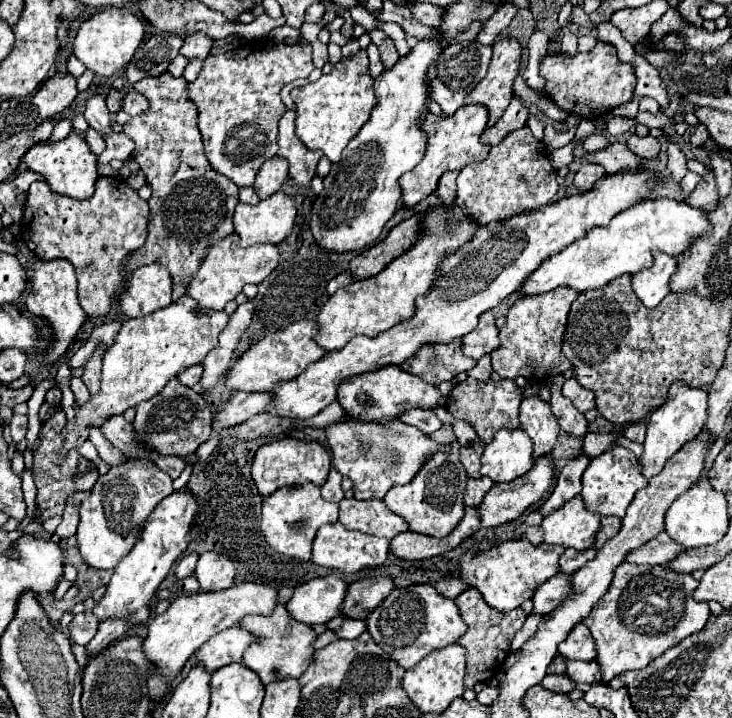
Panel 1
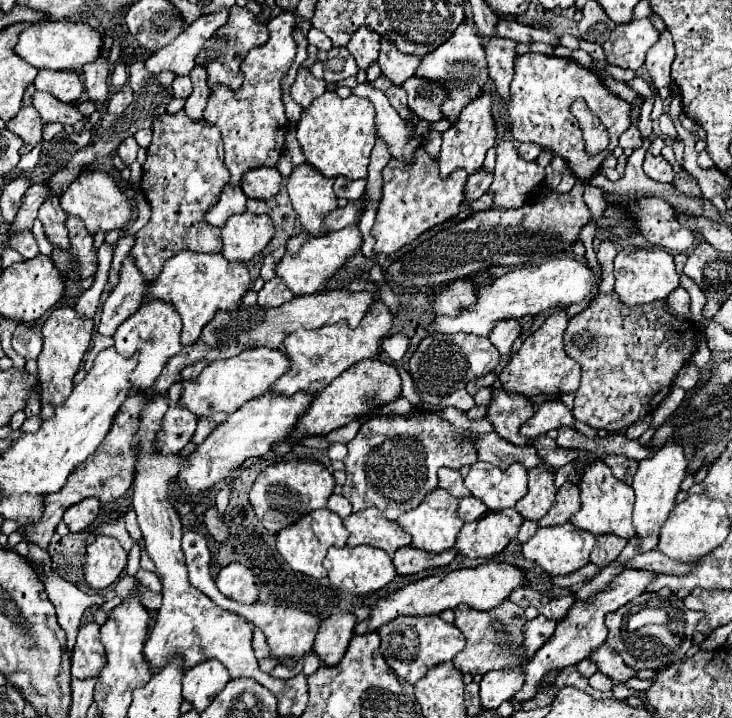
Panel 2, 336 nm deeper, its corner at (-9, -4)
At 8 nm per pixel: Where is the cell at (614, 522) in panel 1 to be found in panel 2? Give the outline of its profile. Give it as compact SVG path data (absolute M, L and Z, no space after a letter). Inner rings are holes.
M596 536L596 544L592 548L590 562L600 566L600 568L606 568L610 562L614 562L620 556L624 546L626 546L624 538L618 538L618 536Z

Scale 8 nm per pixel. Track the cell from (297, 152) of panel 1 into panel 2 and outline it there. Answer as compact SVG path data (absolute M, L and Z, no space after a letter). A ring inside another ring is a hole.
M302 164L294 168L288 178L288 196L296 210L302 228L310 236L328 234L324 228L324 216L338 208L338 200L332 190L334 178L324 178L316 168Z

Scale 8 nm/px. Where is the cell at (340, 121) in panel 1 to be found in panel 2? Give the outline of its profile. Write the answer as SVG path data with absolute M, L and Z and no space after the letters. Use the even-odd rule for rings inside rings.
M324 92L316 98L298 122L296 138L306 156L306 162L326 178L346 176L348 180L366 178L370 152L376 142L372 104L358 96L340 98L336 92Z

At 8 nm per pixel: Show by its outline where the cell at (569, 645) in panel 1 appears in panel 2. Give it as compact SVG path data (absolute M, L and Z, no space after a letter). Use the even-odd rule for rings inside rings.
M602 644L596 652L592 652L590 656L596 664L598 664L598 670L606 676L610 676L616 684L618 682L626 682L630 678L636 676L636 672L632 668L628 668L622 660L620 660L620 654L612 648L608 648L606 644Z

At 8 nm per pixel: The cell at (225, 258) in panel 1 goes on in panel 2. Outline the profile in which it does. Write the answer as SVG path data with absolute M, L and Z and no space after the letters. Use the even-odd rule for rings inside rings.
M184 250L164 264L160 276L148 286L146 300L164 300L176 308L176 312L182 318L180 342L182 346L188 346L198 340L202 326L208 324L216 312L236 310L248 286L250 274L242 262L228 262L220 254L196 254Z

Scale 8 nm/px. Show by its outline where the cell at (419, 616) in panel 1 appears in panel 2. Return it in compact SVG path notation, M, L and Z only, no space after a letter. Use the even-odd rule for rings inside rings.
M400 616L394 622L384 624L378 632L382 636L380 650L386 658L386 662L392 666L392 670L400 678L404 678L410 684L424 678L430 668L452 660L466 644L462 632L454 624L442 622L438 616L424 616L424 618Z

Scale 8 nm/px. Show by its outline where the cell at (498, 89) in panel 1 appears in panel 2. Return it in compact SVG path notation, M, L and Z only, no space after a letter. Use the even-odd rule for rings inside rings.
M482 92L472 104L468 104L462 114L460 114L460 122L456 122L454 126L450 126L444 134L442 134L442 152L440 152L440 176L448 178L454 170L466 170L468 174L478 172L482 168L484 156L486 152L494 146L496 142L496 126L490 114L490 106L492 106L492 98L488 92Z

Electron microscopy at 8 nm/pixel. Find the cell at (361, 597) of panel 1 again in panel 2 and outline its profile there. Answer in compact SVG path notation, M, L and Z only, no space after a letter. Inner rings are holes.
M350 612L332 614L320 624L316 642L314 642L314 654L320 658L324 666L336 666L338 660L344 656L352 636L354 636L356 618Z

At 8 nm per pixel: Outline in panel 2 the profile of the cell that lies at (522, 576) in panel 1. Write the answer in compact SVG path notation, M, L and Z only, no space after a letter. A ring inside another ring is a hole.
M484 564L478 568L462 568L448 574L434 574L404 586L402 590L380 598L372 608L370 616L354 628L354 634L376 632L380 626L396 620L396 616L438 616L444 610L454 610L458 604L472 606L474 610L490 610L502 604L508 594L524 584L524 572L510 564Z

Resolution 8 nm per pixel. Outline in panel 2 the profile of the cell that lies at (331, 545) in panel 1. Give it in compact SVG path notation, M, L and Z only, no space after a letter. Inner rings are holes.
M372 546L330 548L328 556L324 558L324 568L328 570L328 580L336 588L340 588L346 594L354 594L354 596L364 596L364 594L376 592L376 590L384 588L396 576L392 558L386 552L382 552L380 548L372 548Z

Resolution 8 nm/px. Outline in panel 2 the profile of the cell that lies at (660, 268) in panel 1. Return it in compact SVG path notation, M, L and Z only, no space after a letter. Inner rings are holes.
M630 248L622 250L614 258L614 278L616 286L614 292L620 296L620 300L626 306L636 306L636 304L648 304L654 300L664 300L672 290L680 286L678 274L674 270L674 258L662 248Z

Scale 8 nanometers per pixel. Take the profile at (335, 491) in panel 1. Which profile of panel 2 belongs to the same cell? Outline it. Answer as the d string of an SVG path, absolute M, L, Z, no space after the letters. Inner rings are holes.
M332 494L330 500L328 500L328 508L332 512L336 512L342 520L352 512L352 504L348 504L348 500L344 496L338 496L338 494Z

